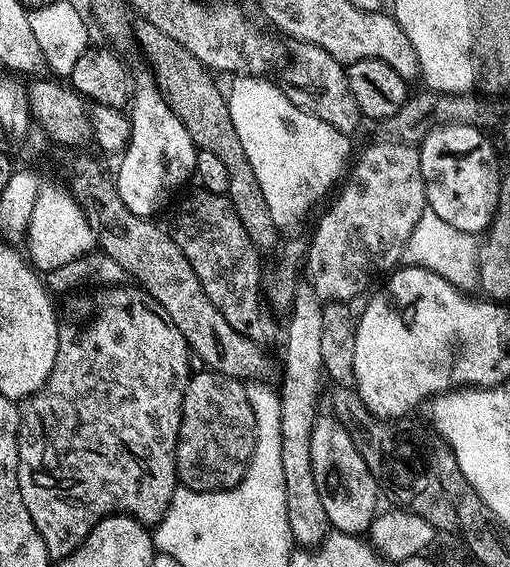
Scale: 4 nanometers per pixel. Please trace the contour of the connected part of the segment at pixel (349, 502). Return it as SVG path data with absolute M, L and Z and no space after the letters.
M330 411L319 412L314 420L312 471L320 491L320 503L324 503L324 515L328 515L331 526L340 533L365 534L380 509L380 486L372 471L368 471L368 463L364 463L352 435Z

